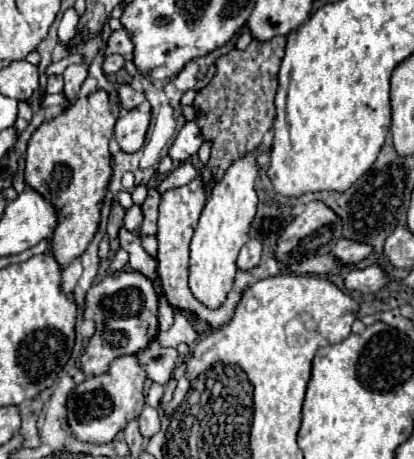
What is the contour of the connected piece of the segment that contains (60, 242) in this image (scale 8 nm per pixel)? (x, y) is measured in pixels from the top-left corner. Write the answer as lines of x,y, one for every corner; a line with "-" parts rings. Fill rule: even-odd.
99,90
87,98
79,98
53,120
41,124
25,152
25,182
37,190
57,212
57,226
51,234
51,254
59,268
77,260
99,226
99,212
105,190
111,180
109,140
119,118
119,106
111,104
107,92

